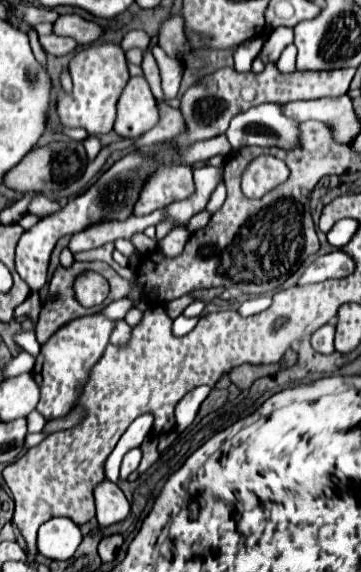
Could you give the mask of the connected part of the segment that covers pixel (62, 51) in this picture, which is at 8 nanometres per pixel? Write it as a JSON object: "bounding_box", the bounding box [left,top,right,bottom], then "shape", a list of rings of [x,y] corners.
{"bounding_box":[39,34,77,56],"shape":[[[49,34],[49,36],[39,36],[39,44],[41,48],[51,54],[51,56],[65,56],[69,52],[75,50],[77,42],[71,40],[71,38],[61,38],[61,36],[55,36],[55,34]]]}

